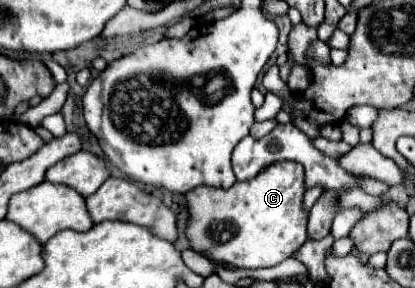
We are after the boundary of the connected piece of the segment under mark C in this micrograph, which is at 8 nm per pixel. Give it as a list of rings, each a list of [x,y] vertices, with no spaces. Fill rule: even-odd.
[[[276,161],[262,169],[254,179],[236,181],[230,189],[218,187],[196,187],[186,195],[188,199],[188,225],[186,239],[190,249],[212,259],[222,261],[232,267],[274,267],[298,251],[306,241],[306,219],[308,213],[302,211],[304,195],[304,167],[296,161]]]

